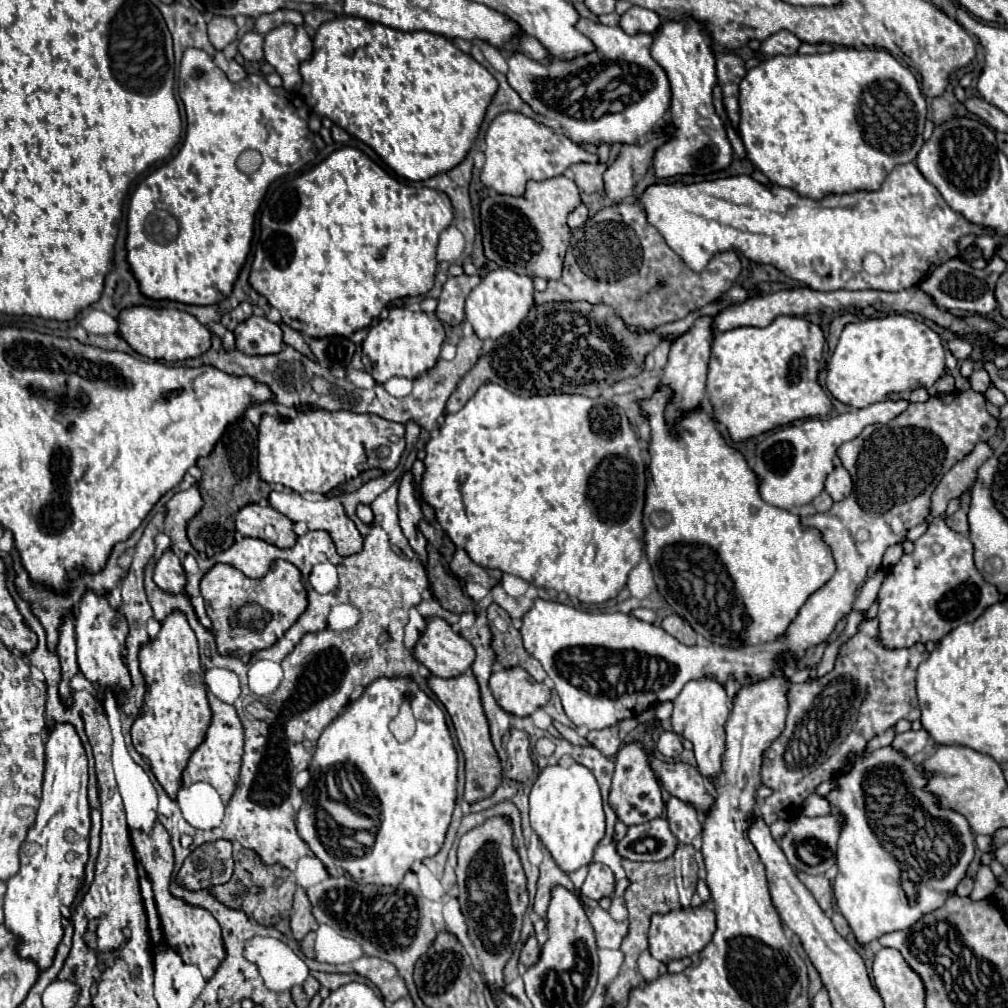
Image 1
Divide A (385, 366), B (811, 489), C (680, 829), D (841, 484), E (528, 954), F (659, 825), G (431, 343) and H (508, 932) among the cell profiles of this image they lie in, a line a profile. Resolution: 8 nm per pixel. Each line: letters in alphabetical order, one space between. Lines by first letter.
A G
B
C
D
E
F
H

